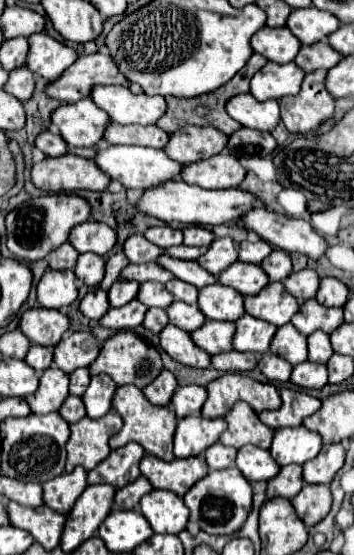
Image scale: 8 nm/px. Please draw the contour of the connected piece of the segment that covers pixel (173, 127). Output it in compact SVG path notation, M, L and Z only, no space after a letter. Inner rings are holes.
M254 53L254 55L250 57L248 65L246 65L238 75L234 75L232 81L228 81L224 87L220 87L218 91L212 91L212 93L200 95L200 97L192 97L192 99L176 99L176 97L170 97L170 95L168 95L168 97L166 97L168 111L166 111L164 119L160 119L156 125L158 125L160 129L164 129L166 133L174 133L174 131L178 131L180 127L186 127L186 125L214 127L214 129L220 129L220 131L226 133L226 135L236 133L242 125L236 123L236 121L226 113L226 103L228 103L228 99L232 99L232 97L238 95L238 93L248 93L248 91L250 91L250 79L252 79L252 75L256 75L256 71L260 71L266 63L268 63L266 57Z

